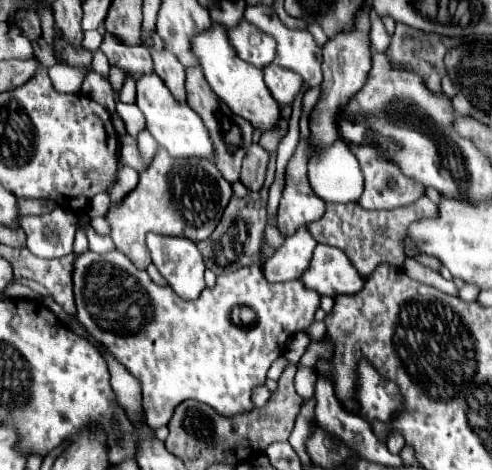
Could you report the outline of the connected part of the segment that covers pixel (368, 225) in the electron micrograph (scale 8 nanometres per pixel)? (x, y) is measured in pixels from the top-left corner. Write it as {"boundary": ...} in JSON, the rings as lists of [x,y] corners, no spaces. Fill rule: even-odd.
{"boundary":[[[427,197],[417,199],[417,203],[411,203],[409,207],[399,207],[393,211],[365,211],[357,203],[347,203],[347,205],[327,203],[325,215],[319,221],[309,223],[307,227],[319,243],[341,249],[351,259],[355,269],[363,277],[369,277],[381,263],[393,263],[393,267],[401,267],[405,261],[401,245],[407,227],[423,217],[435,217],[435,215],[437,215],[437,205]]]}

